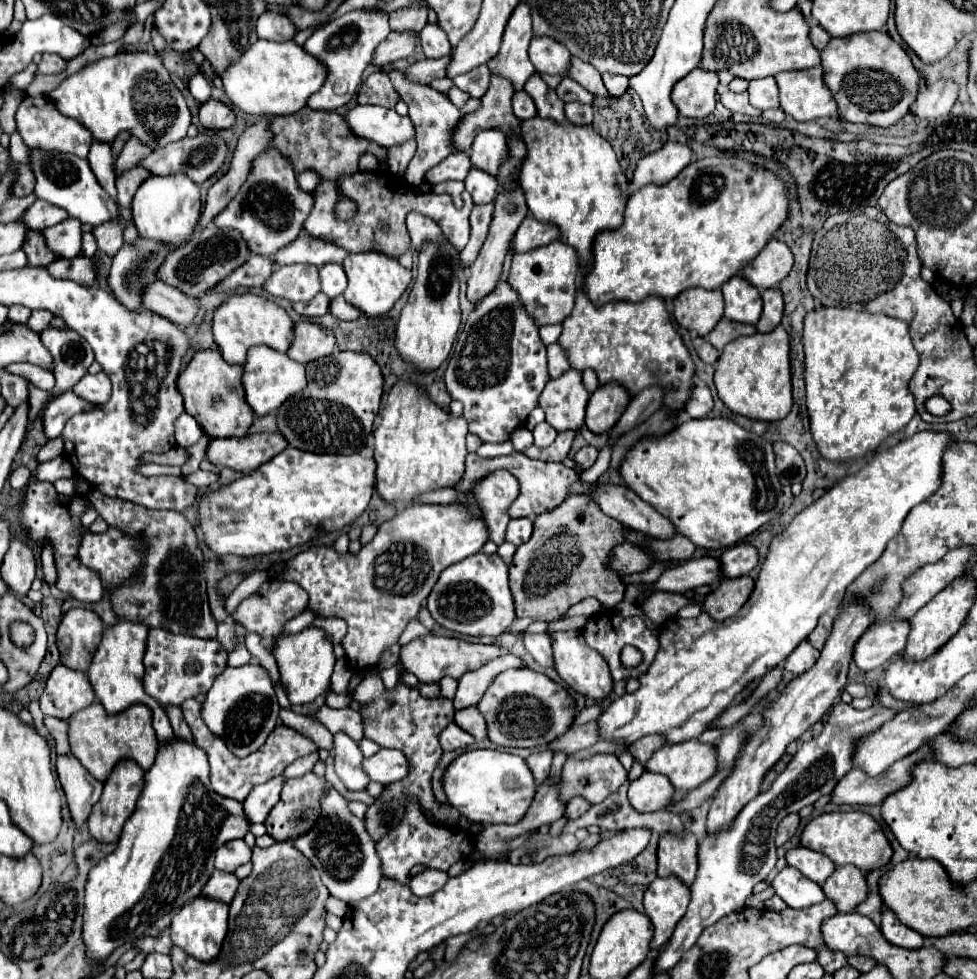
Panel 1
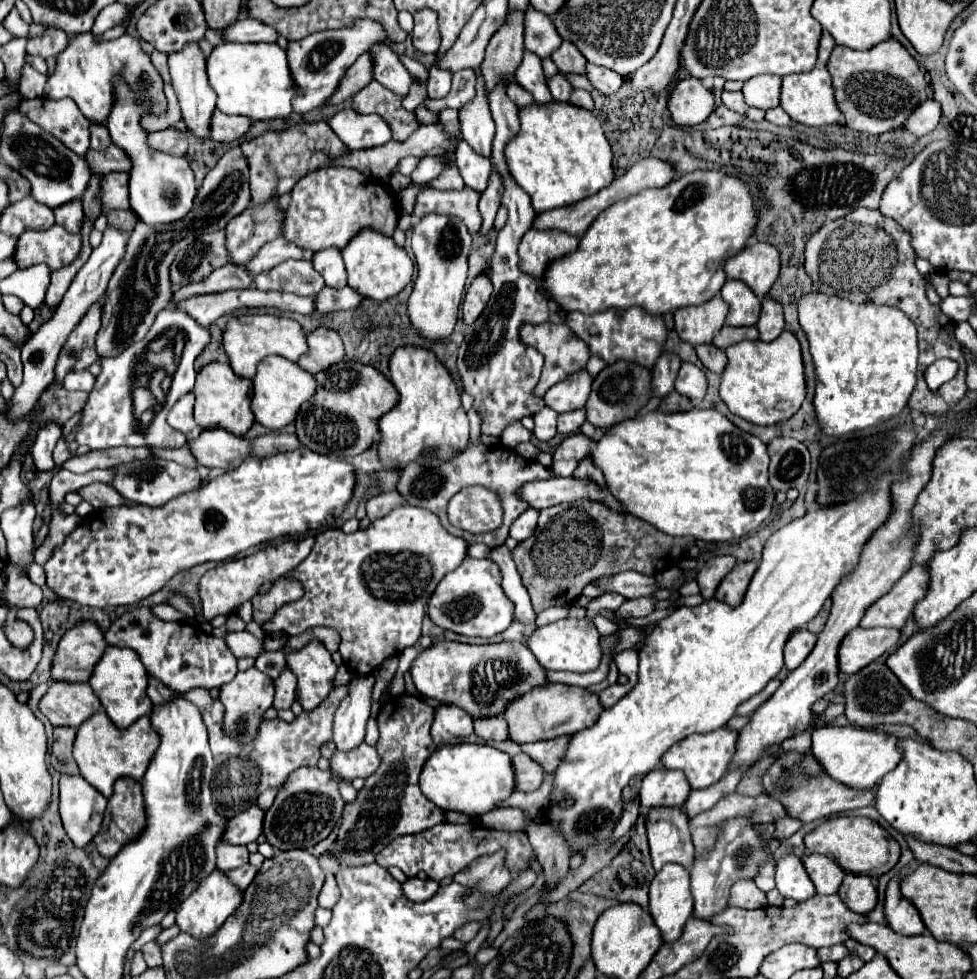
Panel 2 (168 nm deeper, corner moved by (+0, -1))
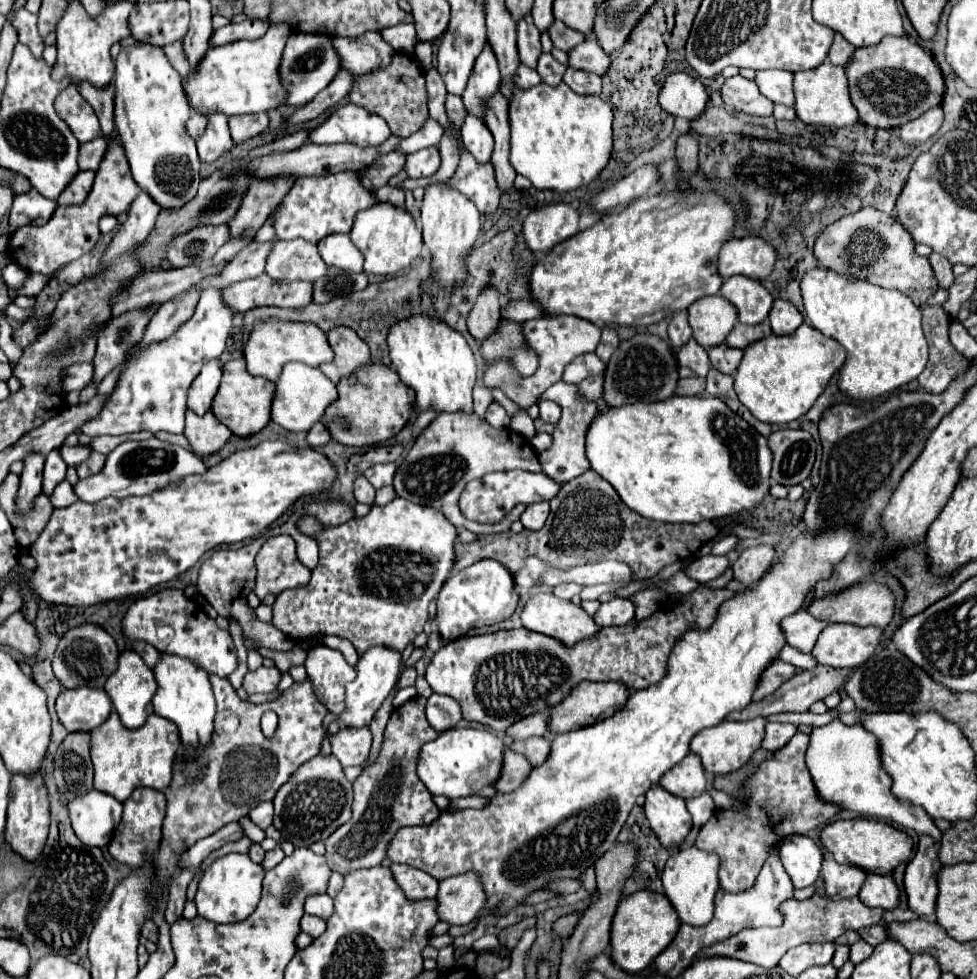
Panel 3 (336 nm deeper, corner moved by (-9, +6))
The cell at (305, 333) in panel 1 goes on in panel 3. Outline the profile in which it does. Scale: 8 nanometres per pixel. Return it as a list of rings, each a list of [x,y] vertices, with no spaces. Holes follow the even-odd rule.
[[[338,325],[328,331],[328,343],[334,351],[334,359],[330,363],[322,363],[318,369],[334,383],[340,377],[352,373],[356,365],[370,361],[368,345],[364,345],[364,341],[360,341],[360,337],[344,325]]]

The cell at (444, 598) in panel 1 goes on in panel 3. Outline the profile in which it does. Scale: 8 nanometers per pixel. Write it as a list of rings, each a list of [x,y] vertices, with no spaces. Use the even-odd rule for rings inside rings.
[[[482,559],[466,569],[456,571],[452,577],[448,577],[438,593],[438,633],[444,639],[458,639],[474,627],[506,621],[518,605],[518,593],[514,587],[514,577],[494,559]]]

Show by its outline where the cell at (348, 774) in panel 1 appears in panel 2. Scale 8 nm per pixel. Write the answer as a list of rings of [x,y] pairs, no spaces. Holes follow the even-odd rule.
[[[355,676],[349,682],[349,692],[335,712],[333,740],[337,750],[353,750],[365,738],[365,724],[371,716],[375,676]]]

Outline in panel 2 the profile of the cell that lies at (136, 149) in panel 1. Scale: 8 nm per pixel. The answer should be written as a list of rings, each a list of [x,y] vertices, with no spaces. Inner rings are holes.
[[[177,128],[151,132],[149,140],[151,140],[149,144],[161,152],[167,152],[173,156],[185,156],[187,154],[187,132],[179,132]]]

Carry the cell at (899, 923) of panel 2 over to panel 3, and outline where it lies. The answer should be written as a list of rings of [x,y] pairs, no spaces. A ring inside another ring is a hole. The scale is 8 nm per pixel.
[[[920,837],[916,855],[912,857],[904,873],[904,889],[906,889],[908,907],[920,917],[934,915],[938,887],[936,887],[932,863],[936,855],[938,855],[936,843],[930,837]]]

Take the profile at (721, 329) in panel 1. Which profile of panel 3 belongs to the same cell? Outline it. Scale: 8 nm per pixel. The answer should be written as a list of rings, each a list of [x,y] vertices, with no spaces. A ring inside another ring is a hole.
[[[768,321],[758,323],[758,325],[736,323],[734,329],[730,331],[730,335],[726,337],[726,343],[730,347],[736,347],[736,349],[746,349],[750,343],[754,343],[758,339],[764,339],[768,335],[770,335],[770,323]]]

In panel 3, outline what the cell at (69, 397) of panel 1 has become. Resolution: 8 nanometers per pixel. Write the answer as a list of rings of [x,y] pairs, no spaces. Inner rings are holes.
[[[52,449],[48,455],[46,455],[46,463],[44,463],[44,493],[50,495],[52,489],[64,481],[64,475],[66,475],[66,465],[64,465],[64,459],[60,455],[60,449]]]

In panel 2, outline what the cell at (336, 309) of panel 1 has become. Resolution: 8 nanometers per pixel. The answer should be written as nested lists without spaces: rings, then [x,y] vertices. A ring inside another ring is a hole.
[[[325,286],[315,298],[315,310],[323,314],[337,312],[337,310],[353,310],[359,306],[361,300],[363,296],[359,296],[359,292],[355,292],[351,286],[345,286],[341,290]]]

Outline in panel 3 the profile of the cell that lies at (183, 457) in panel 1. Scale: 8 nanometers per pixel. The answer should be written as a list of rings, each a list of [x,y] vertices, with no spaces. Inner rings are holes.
[[[62,445],[62,457],[64,457],[68,467],[78,467],[80,463],[84,463],[90,457],[90,453],[92,453],[90,447],[82,447],[82,445],[68,447],[68,445]]]

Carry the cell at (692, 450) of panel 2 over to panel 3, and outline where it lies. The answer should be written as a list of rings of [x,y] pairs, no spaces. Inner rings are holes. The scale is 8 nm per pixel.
[[[670,397],[664,401],[656,403],[634,403],[634,405],[624,405],[618,409],[610,409],[608,413],[598,413],[594,423],[588,429],[586,435],[586,457],[590,461],[590,467],[600,473],[606,481],[614,485],[622,501],[640,513],[642,517],[654,519],[654,521],[664,521],[664,523],[700,523],[702,519],[720,519],[720,517],[734,517],[742,511],[752,511],[758,507],[766,493],[770,491],[770,471],[772,471],[772,451],[768,447],[768,439],[756,433],[742,417],[738,417],[734,411],[724,405],[724,401],[714,399],[714,397]]]

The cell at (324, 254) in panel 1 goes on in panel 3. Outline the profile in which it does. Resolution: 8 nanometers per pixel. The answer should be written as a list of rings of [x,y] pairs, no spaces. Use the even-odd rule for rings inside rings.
[[[274,241],[268,243],[252,243],[248,247],[244,247],[226,267],[220,275],[216,277],[206,277],[200,287],[224,287],[236,281],[244,281],[244,279],[252,279],[264,273],[264,265],[266,265],[266,257],[272,251]]]

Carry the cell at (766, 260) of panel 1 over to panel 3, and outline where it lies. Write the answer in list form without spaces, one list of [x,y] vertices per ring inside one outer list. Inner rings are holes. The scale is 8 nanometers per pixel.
[[[742,237],[728,241],[720,251],[718,269],[722,277],[746,275],[762,281],[768,277],[776,263],[776,249],[762,237]]]

